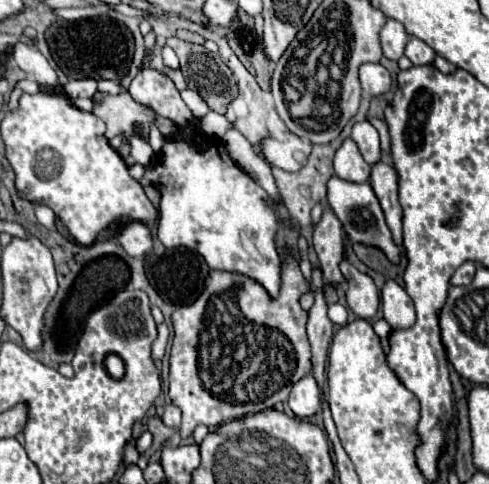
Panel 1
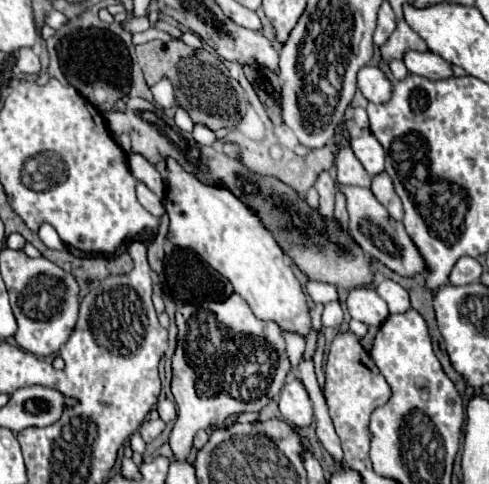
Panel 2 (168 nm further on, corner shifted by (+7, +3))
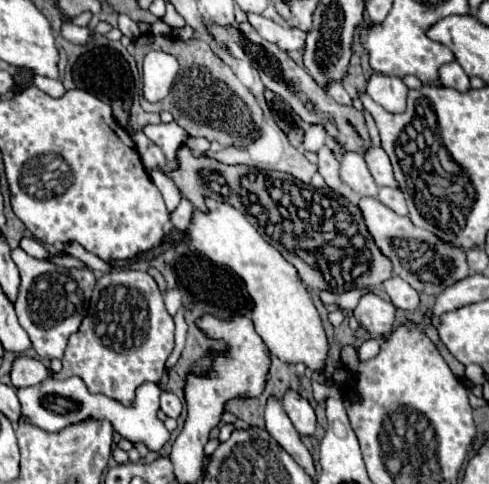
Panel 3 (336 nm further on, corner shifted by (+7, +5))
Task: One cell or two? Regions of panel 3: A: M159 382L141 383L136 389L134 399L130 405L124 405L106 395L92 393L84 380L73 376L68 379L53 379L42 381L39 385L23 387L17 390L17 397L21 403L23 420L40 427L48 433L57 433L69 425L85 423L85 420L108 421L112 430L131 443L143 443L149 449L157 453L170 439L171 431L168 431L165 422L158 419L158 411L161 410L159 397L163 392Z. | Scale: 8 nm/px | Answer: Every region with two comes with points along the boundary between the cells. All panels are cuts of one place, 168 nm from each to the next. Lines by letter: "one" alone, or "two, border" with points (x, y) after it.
A: one

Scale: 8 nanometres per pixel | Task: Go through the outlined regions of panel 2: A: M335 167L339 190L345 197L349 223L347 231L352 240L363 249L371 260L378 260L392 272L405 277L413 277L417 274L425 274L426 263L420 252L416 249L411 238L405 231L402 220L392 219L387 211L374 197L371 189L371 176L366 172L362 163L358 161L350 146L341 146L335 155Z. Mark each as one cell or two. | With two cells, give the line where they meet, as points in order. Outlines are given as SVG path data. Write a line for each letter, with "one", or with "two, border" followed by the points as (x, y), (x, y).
A: two, border (339, 184), (354, 185), (368, 188)

